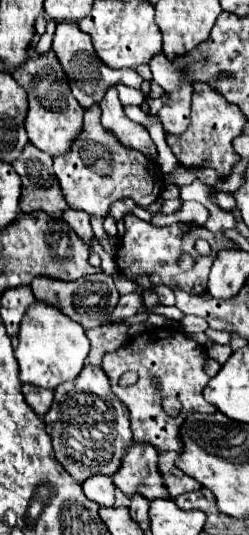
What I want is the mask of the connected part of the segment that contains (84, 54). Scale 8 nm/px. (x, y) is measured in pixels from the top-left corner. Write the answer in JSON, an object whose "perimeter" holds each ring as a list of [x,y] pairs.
{"perimeter":[[[61,21],[57,23],[57,31],[55,31],[55,39],[53,39],[53,51],[55,55],[61,59],[63,71],[69,79],[71,91],[75,95],[75,99],[79,101],[79,105],[83,109],[91,107],[93,103],[101,101],[101,95],[105,95],[105,91],[117,83],[125,83],[129,87],[141,87],[143,79],[133,71],[133,69],[123,69],[123,71],[115,71],[111,67],[107,67],[95,53],[93,43],[91,43],[91,35],[83,33],[77,25],[77,21]]]}

